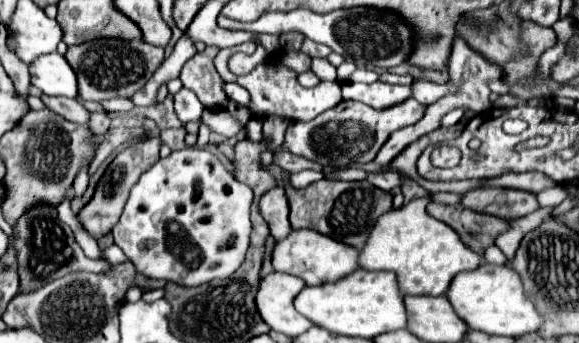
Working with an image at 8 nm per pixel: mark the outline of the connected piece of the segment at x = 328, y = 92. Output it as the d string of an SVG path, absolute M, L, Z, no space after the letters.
M243 44L243 46L233 46L233 48L223 48L217 58L215 58L215 66L217 66L217 72L221 74L223 80L231 80L231 82L237 82L241 84L243 88L249 90L251 94L251 114L257 116L257 118L265 118L269 114L277 114L277 116L285 116L289 120L313 120L315 116L319 116L321 112L333 108L337 102L343 100L341 94L341 83L337 80L334 81L321 81L318 84L318 89L301 88L299 82L297 82L297 74L289 68L283 68L277 64L275 58L271 58L269 62L263 62L259 66L255 66L249 74L243 74L243 76L237 76L229 70L229 58L235 54L235 52L245 52L245 54L253 54L255 46L253 44Z

